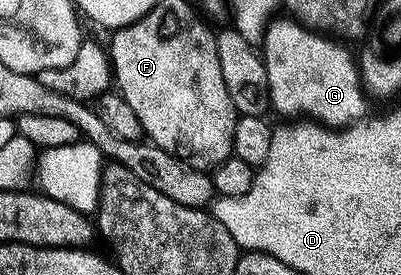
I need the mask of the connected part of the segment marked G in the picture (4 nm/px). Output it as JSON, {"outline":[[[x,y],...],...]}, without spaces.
{"outline":[[[292,18],[286,20],[274,19],[266,27],[263,39],[263,59],[269,87],[267,96],[273,99],[273,108],[281,116],[286,116],[289,122],[299,118],[308,118],[310,121],[326,128],[334,130],[345,130],[354,122],[364,121],[370,115],[367,91],[362,83],[362,73],[359,67],[359,60],[356,55],[349,53],[341,44],[328,40],[320,31],[310,30]]]}

